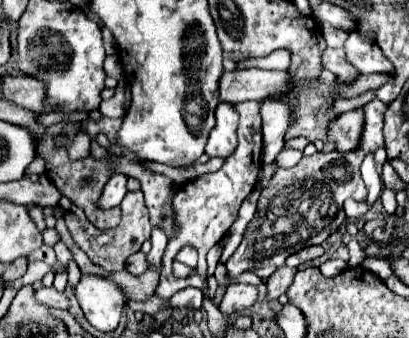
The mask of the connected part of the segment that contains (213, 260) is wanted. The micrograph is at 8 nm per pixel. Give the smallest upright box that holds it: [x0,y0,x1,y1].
[207,241,223,277]

